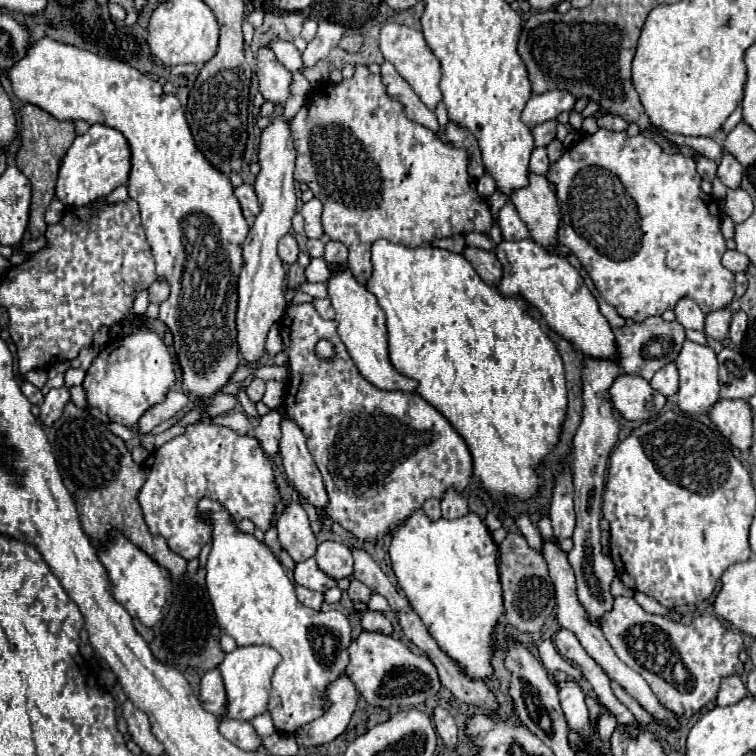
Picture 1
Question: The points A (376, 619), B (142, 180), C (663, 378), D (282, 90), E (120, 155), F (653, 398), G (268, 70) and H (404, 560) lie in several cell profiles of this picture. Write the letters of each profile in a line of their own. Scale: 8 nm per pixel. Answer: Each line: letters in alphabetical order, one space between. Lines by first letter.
A
B
C
D G
E
F
H

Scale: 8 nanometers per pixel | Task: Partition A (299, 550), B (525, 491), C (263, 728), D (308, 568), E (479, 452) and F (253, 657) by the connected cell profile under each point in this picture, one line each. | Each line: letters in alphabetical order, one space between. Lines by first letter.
A
B E
C
D
F

